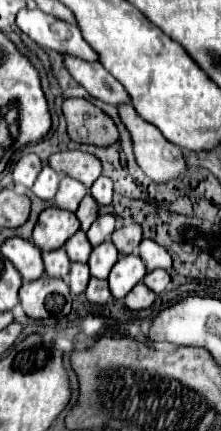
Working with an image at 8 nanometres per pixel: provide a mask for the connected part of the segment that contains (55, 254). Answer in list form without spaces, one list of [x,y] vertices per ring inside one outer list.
[[[63,247],[61,249],[55,249],[55,251],[43,253],[43,263],[45,263],[45,273],[47,275],[67,279],[71,261],[69,261],[69,257],[67,257],[67,253],[65,253]]]

